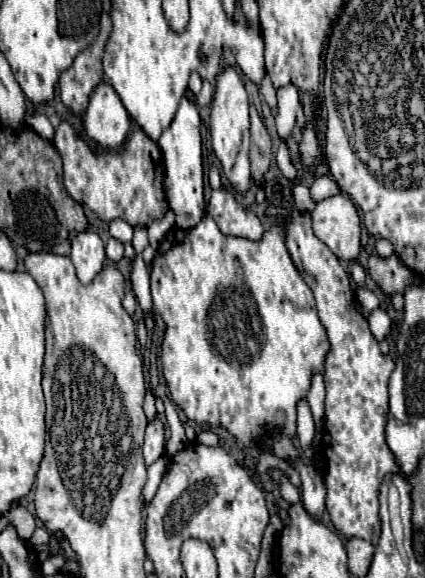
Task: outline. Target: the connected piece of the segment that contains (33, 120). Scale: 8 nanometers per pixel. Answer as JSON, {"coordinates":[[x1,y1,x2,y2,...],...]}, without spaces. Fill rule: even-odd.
{"coordinates":[[30,110,27,112,26,122,28,122,42,138,46,138,46,140,51,142,53,141,55,128,45,115,36,110]]}

